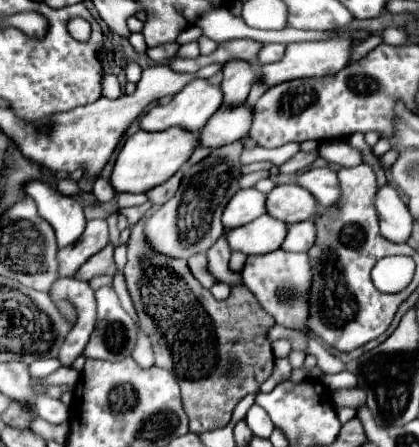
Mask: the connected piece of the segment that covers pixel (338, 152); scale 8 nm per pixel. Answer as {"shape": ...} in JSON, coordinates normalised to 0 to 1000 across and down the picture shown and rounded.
{"shape":[[[773,315],[764,324],[764,347],[788,360],[788,365],[807,365],[821,374],[845,374],[864,365],[864,342],[845,329],[835,329],[826,315]]]}

